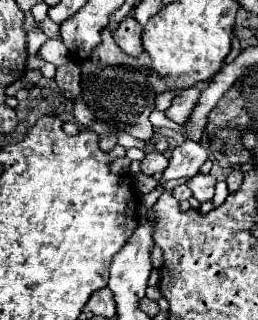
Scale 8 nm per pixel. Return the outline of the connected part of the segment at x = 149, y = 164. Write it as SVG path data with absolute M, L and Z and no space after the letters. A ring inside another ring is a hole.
M157 150L147 152L145 158L141 160L141 174L153 176L157 172L163 172L167 168L167 164L169 164L169 160L161 152L157 152Z

